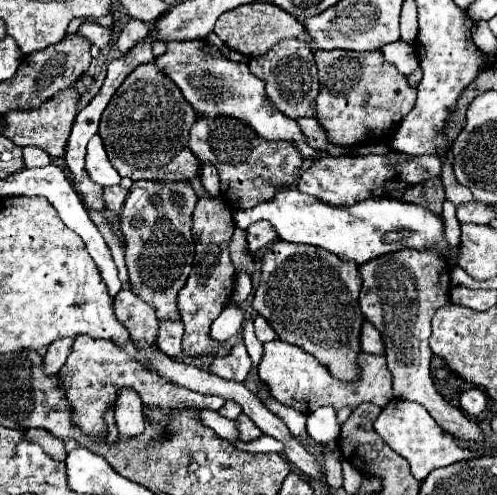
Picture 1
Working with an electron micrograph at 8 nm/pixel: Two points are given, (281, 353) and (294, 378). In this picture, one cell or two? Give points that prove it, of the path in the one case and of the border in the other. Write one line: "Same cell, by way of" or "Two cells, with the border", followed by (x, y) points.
Same cell, by way of (290, 366)

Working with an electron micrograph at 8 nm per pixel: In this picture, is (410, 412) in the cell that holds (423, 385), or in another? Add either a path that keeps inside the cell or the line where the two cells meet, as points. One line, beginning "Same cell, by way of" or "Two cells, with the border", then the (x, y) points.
Two cells, with the border (394, 397), (399, 400), (416, 402), (424, 406), (435, 419), (435, 422), (445, 432), (458, 439), (460, 443)

